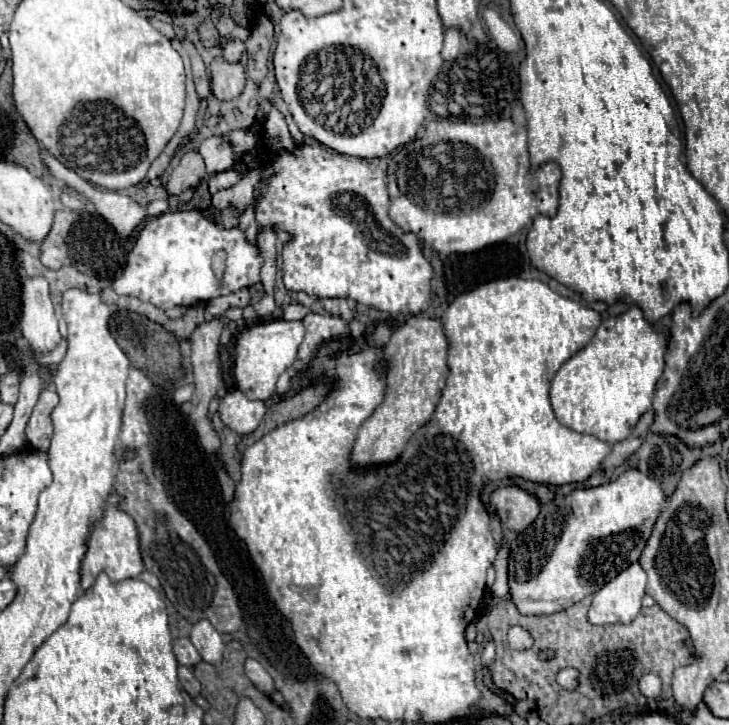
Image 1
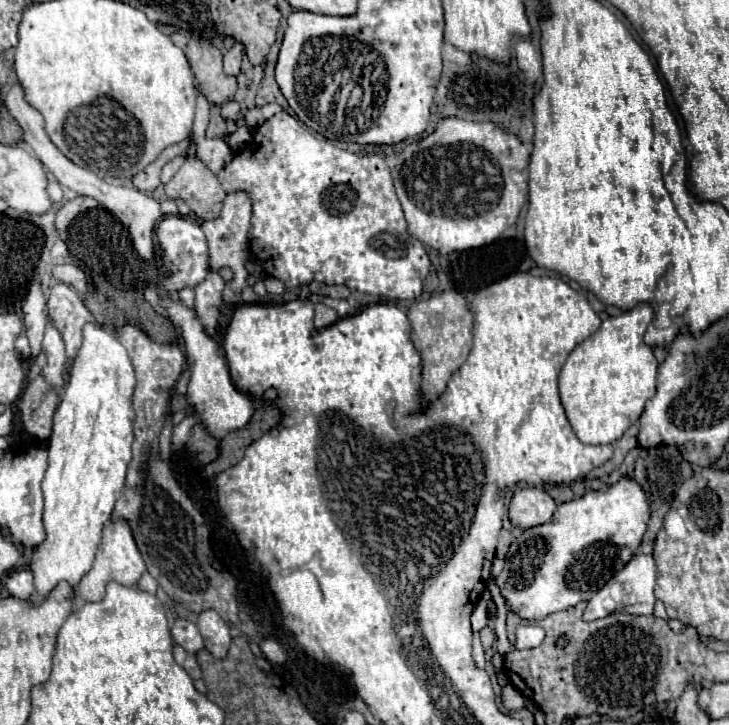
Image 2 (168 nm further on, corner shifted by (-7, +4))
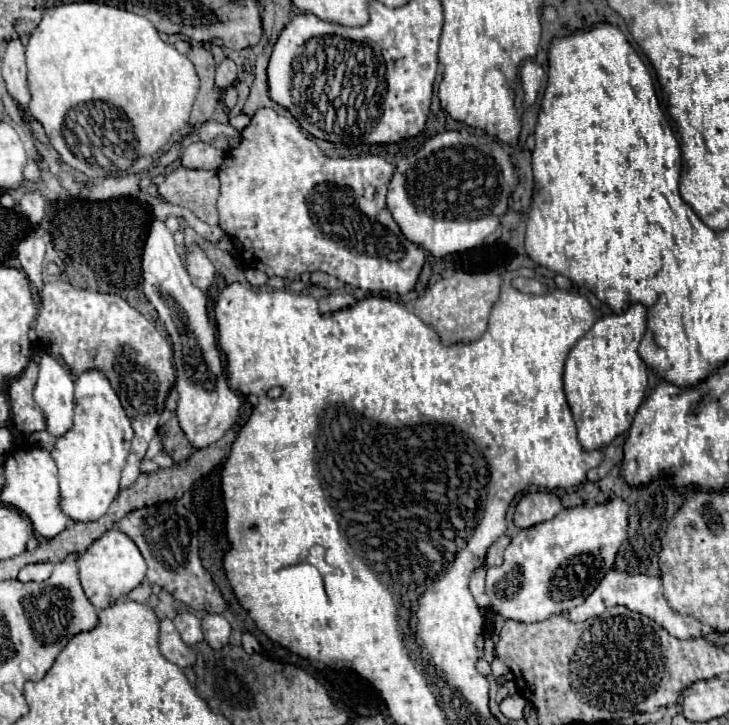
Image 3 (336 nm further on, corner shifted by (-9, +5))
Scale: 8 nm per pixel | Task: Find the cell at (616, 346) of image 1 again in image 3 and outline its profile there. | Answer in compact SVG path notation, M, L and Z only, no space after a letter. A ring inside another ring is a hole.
M641 303L631 305L621 315L599 319L569 351L565 361L565 395L571 407L579 443L591 451L607 447L617 435L625 433L643 403L649 385L649 367L639 357L639 343L647 327L647 309Z

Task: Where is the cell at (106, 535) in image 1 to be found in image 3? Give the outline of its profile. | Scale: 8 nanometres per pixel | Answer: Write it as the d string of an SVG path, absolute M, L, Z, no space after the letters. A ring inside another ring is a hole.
M109 529L101 539L97 539L79 559L79 577L83 591L93 607L103 609L109 603L127 597L131 589L135 589L145 579L145 559L141 557L137 545L119 529Z

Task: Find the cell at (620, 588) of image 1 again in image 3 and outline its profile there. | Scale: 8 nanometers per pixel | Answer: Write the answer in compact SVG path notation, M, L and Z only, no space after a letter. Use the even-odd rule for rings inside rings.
M609 571L603 581L599 583L599 587L585 599L583 605L575 607L569 611L569 619L575 623L587 621L593 615L601 615L605 609L613 607L613 605L625 605L627 609L647 615L653 621L657 621L663 629L667 629L673 637L677 639L689 639L689 637L701 637L705 633L711 633L711 629L699 621L695 621L693 617L683 617L671 611L671 607L667 605L663 593L661 593L661 581L657 575L645 575L645 573L629 573L629 571Z

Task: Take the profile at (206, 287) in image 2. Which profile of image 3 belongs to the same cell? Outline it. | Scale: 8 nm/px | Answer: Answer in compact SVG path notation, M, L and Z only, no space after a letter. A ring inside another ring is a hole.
M197 245L187 249L187 271L195 287L199 287L201 291L207 291L215 281L215 267L211 265L203 249L199 249Z

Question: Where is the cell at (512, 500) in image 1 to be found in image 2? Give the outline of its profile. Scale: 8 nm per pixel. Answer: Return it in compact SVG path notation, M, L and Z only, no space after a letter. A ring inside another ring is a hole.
M523 488L513 494L509 504L509 518L513 526L525 530L549 522L555 508L557 506L547 492L539 488Z

